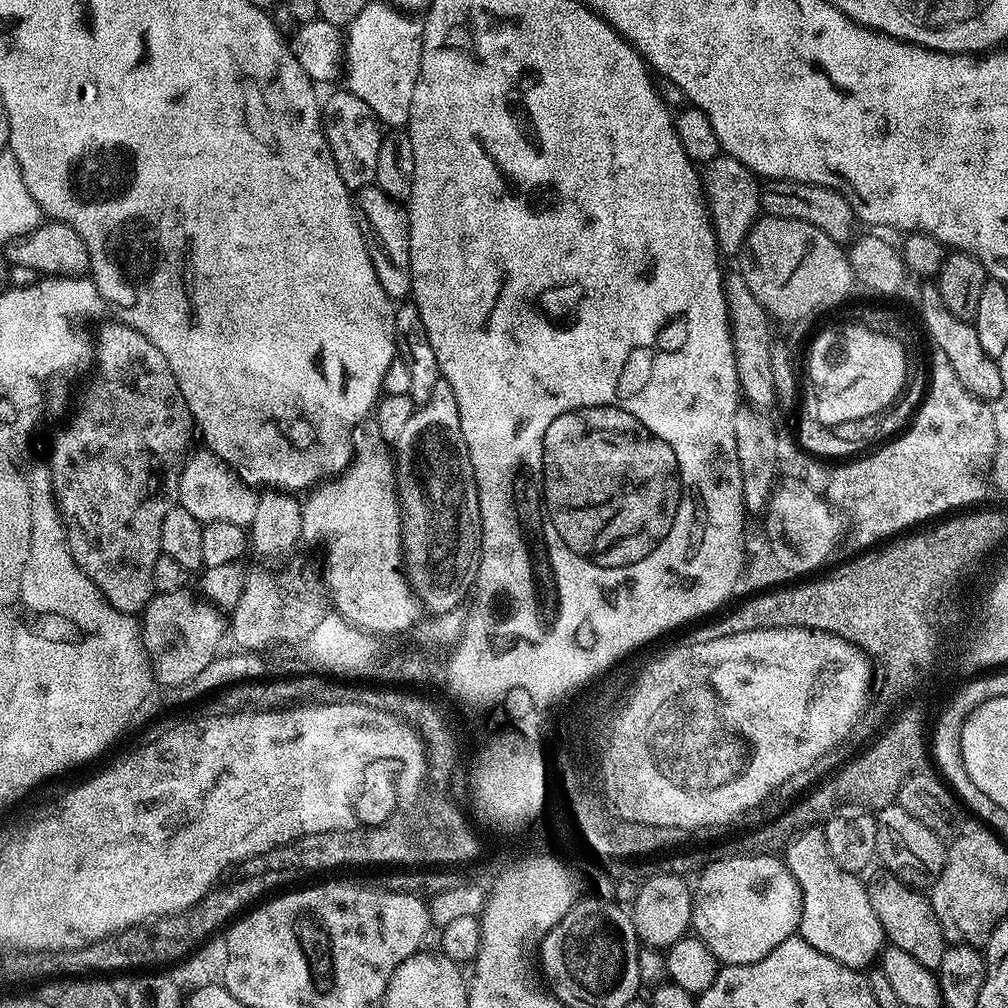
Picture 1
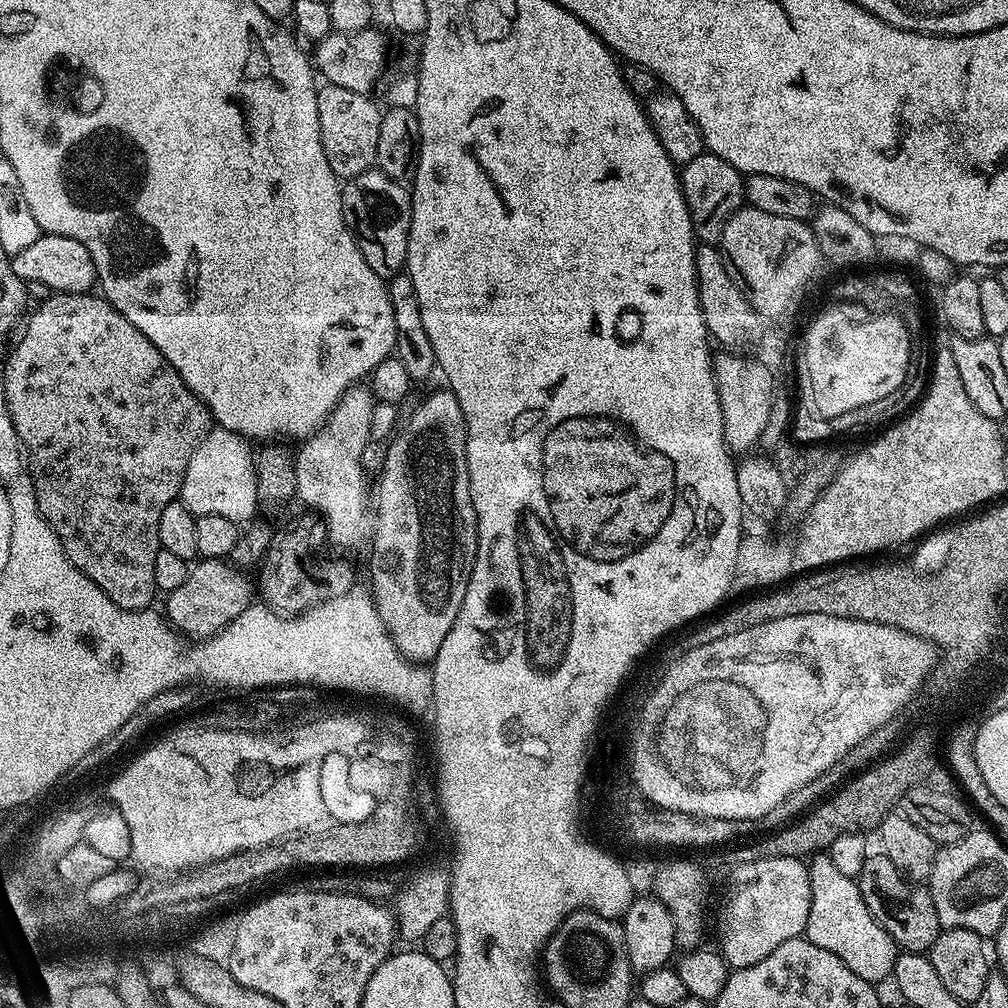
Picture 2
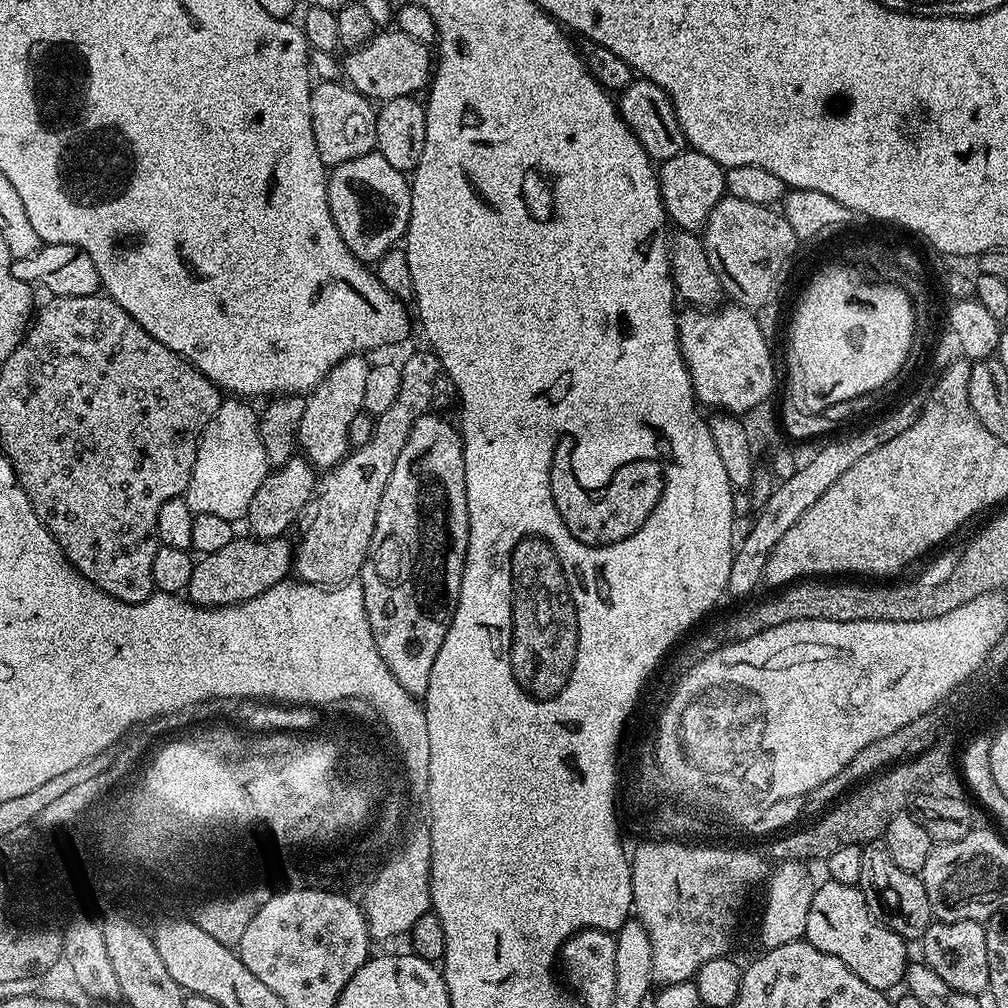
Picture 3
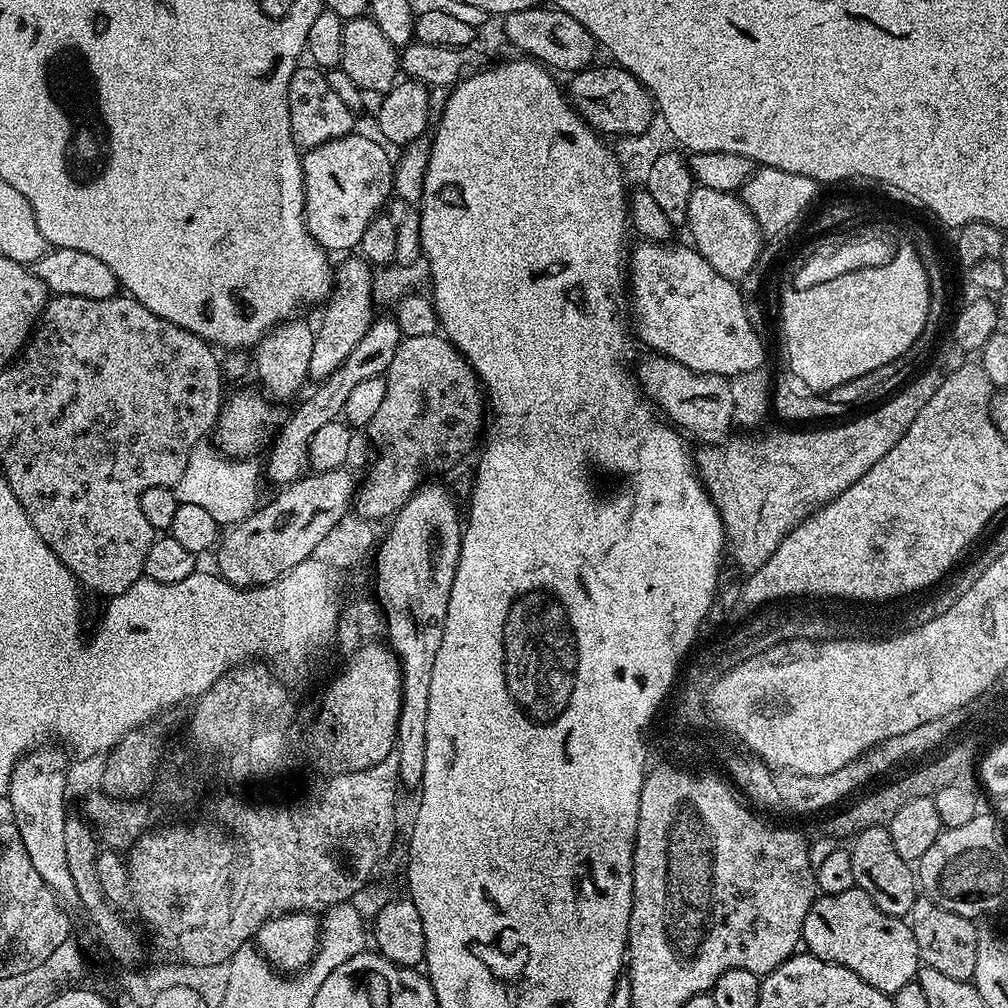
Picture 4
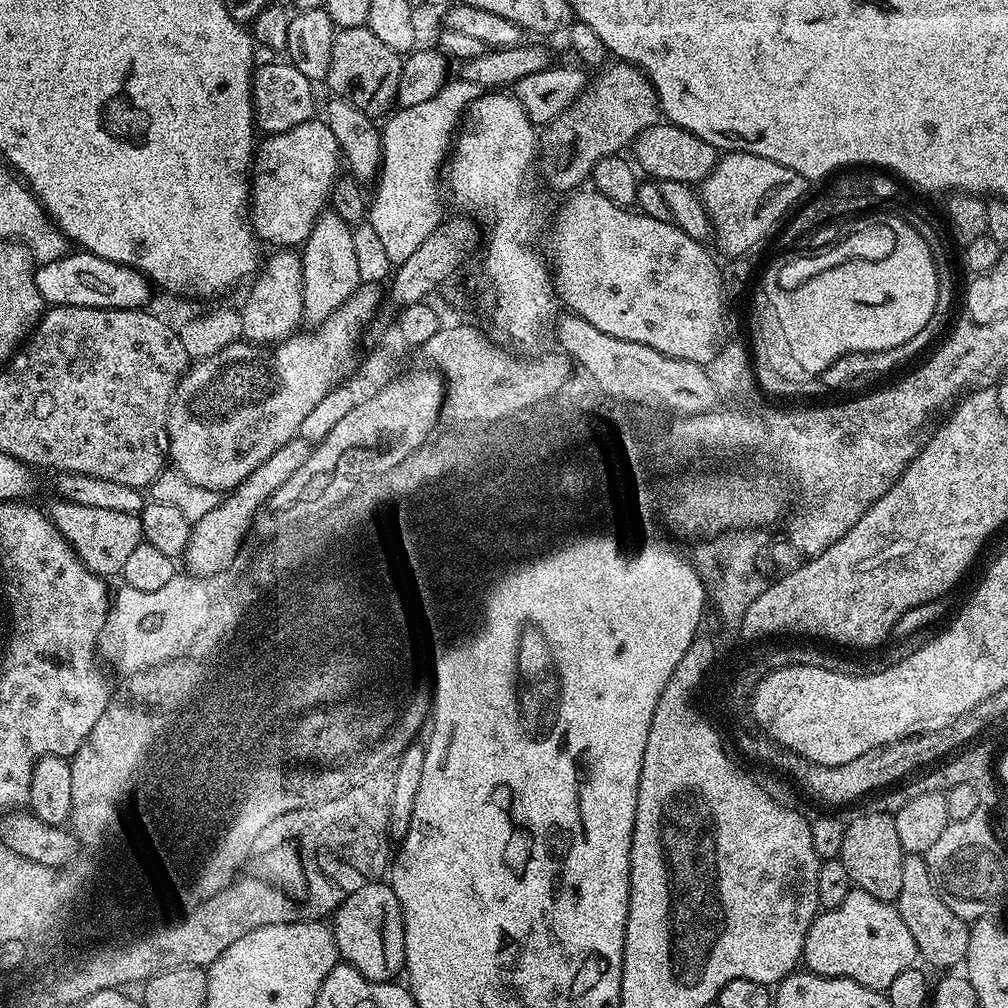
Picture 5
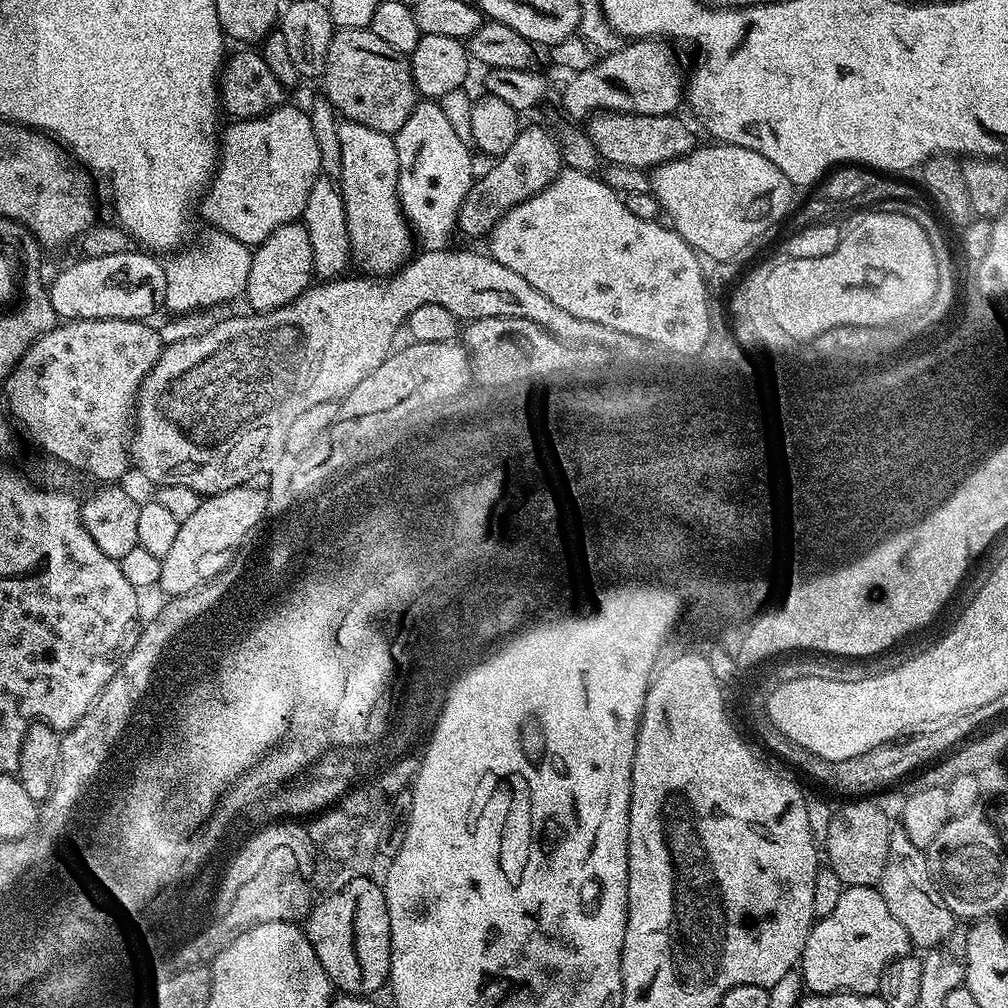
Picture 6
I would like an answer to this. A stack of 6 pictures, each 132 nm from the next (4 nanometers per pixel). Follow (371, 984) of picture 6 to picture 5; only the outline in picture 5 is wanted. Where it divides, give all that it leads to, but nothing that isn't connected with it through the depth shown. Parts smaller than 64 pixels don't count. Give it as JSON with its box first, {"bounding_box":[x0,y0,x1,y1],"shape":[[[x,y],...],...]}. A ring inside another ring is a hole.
{"bounding_box":[330,882,404,982],"shape":[[[373,882],[350,894],[336,909],[330,927],[332,935],[336,938],[337,953],[347,963],[353,964],[367,980],[392,982],[399,977],[396,975],[404,972],[404,919],[391,883]]]}

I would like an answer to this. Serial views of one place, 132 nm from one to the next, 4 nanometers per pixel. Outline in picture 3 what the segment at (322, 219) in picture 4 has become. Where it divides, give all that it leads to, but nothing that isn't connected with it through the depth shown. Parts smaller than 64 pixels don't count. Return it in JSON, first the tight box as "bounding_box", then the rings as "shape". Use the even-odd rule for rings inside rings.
{"bounding_box":[328,151,412,262],"shape":[[[378,151],[335,165],[328,173],[328,201],[342,242],[358,259],[375,262],[403,241],[408,231],[412,189],[410,180]]]}

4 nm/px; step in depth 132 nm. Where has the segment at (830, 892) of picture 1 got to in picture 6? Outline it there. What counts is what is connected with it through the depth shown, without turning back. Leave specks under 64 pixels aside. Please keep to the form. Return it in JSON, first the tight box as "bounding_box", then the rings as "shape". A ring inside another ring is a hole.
{"bounding_box":[798,887,910,996],"shape":[[[845,887],[842,898],[834,905],[834,911],[819,917],[808,931],[806,946],[800,955],[798,971],[804,978],[805,989],[817,996],[825,996],[831,992],[853,992],[859,996],[870,996],[879,993],[880,979],[891,960],[909,955],[910,941],[906,930],[902,930],[898,918],[890,914],[882,894],[875,887]]]}

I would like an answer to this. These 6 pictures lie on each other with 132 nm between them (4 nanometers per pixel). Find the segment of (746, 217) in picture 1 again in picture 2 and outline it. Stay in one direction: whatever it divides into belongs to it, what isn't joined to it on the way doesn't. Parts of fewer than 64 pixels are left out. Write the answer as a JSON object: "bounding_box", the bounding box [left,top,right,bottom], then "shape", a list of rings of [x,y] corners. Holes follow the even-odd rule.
{"bounding_box":[679,150,745,245],"shape":[[[705,150],[694,162],[683,165],[679,169],[680,185],[686,198],[686,206],[690,210],[692,229],[700,244],[719,245],[726,224],[739,208],[745,207],[744,195],[745,173],[740,172],[730,162],[718,158],[713,152]]]}

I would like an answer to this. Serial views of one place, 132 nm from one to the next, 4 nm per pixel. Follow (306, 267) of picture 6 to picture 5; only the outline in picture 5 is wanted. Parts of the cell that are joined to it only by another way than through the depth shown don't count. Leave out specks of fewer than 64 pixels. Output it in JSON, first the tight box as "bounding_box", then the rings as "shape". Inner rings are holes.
{"bounding_box":[239,250,305,346],"shape":[[[292,250],[273,252],[276,253],[263,261],[258,275],[251,281],[252,289],[244,300],[244,306],[239,309],[244,327],[243,339],[256,346],[279,344],[293,335],[301,327],[300,320],[305,319],[300,256]]]}

